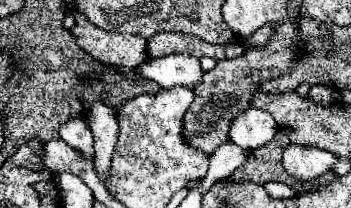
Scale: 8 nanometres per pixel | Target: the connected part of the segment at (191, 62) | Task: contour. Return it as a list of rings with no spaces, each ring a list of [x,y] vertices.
[[[188,53],[168,55],[162,59],[146,59],[134,69],[136,77],[156,81],[162,89],[170,89],[176,85],[194,87],[202,79],[200,59]]]

